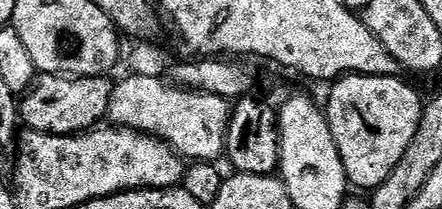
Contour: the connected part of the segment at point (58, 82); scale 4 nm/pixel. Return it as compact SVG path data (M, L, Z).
M40 74L19 99L20 122L29 130L47 134L82 134L99 127L110 108L114 85L110 79L108 76L73 78Z

